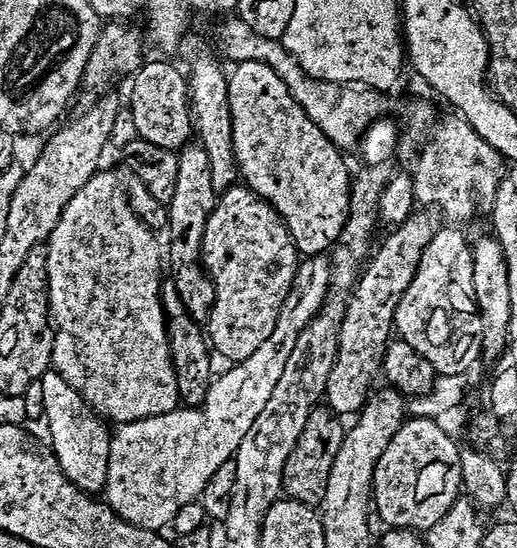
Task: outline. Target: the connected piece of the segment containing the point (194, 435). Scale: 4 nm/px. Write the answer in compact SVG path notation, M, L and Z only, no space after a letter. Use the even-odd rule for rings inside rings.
M321 254L303 258L294 274L294 284L288 289L288 297L284 297L284 305L280 305L280 313L276 317L272 334L260 344L256 353L252 353L252 357L227 366L227 371L219 379L218 376L211 378L206 400L202 402L201 407L182 405L163 415L120 423L113 428L104 499L121 519L137 527L147 527L149 531L166 529L162 527L169 528L173 524L181 507L195 502L201 496L212 473L216 473L220 465L233 460L240 441L244 441L244 433L252 429L252 421L256 421L256 417L260 417L261 411L264 410L264 405L268 405L268 397L272 397L272 389L276 389L276 381L280 381L284 364L288 362L292 348L296 346L296 337L300 337L312 317L316 317L329 288L330 265L327 256Z

